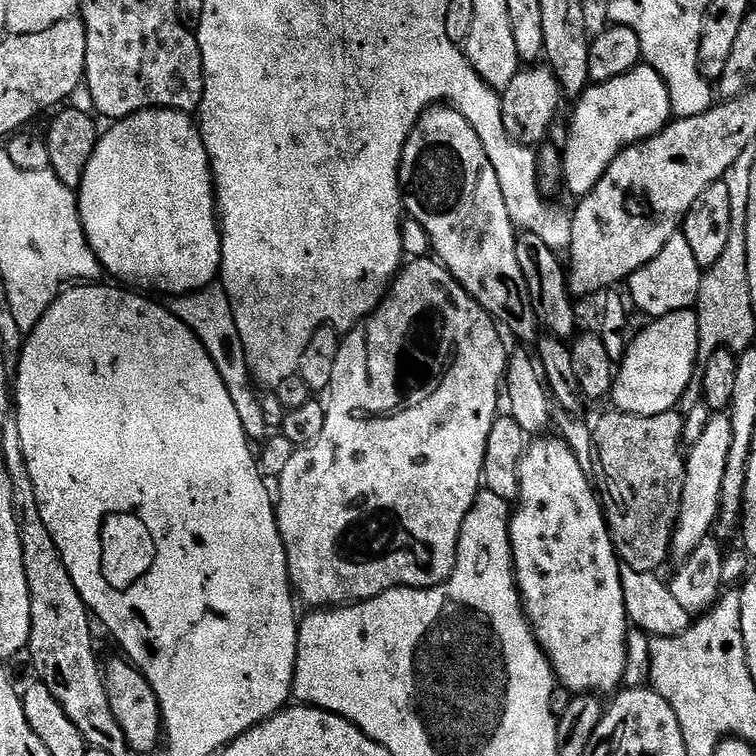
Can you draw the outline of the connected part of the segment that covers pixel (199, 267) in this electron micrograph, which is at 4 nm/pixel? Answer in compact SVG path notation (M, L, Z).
M147 108L144 112L135 112L133 116L125 116L117 120L112 128L103 129L102 135L97 139L96 149L86 166L86 170L80 176L78 189L78 203L80 206L80 221L84 227L84 236L92 253L96 255L101 269L113 276L113 281L127 286L132 290L139 290L144 294L156 294L161 292L165 298L174 296L186 296L190 292L198 292L207 288L219 277L220 259L222 258L222 246L220 245L220 223L216 210L215 185L212 178L212 167L208 162L206 146L200 137L197 121L187 112L176 112L173 108Z

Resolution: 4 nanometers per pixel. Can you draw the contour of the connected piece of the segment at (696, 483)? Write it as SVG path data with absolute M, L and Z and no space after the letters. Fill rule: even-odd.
M718 414L707 426L710 432L704 432L696 440L692 452L687 453L684 467L684 490L680 521L676 527L676 536L672 539L671 559L676 562L689 560L704 540L709 539L712 527L717 527L722 498L722 481L726 475L726 462L730 459L730 446L734 442L731 417Z

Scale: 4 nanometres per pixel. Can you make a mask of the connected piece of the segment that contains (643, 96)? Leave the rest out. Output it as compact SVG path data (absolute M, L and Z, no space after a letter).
M637 66L618 78L610 78L610 82L592 84L574 106L572 133L568 136L568 145L563 145L562 155L566 188L576 198L583 198L600 181L618 153L658 134L673 119L666 82L647 66Z

